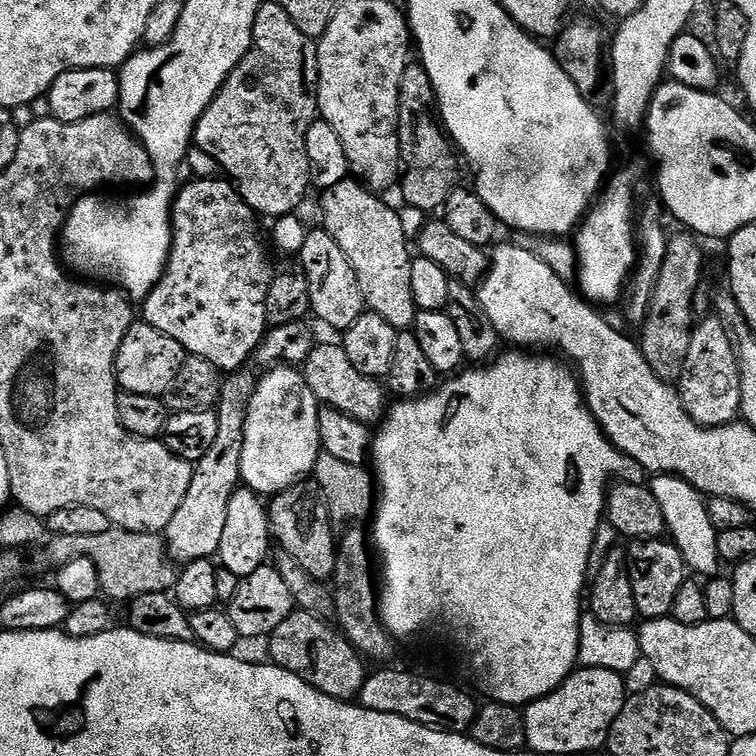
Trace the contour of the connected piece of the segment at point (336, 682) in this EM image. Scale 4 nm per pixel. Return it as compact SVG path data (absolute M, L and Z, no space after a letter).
M293 610L290 618L278 626L271 636L267 637L268 652L271 663L277 668L290 670L290 674L298 674L302 682L314 686L322 694L341 702L352 702L359 697L366 669L356 647L348 641L348 637L332 629L327 620L320 619L304 611Z

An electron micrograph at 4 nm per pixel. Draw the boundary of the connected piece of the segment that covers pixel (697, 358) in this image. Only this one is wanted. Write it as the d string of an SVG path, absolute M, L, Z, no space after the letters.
M719 318L704 320L695 325L690 338L690 354L678 382L680 400L689 418L704 428L720 428L740 416L742 378L738 374L738 358L732 336Z

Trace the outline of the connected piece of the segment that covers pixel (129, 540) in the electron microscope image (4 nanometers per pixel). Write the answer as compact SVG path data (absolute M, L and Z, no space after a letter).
M109 526L106 534L90 534L90 538L52 536L47 544L48 560L53 566L70 563L72 559L89 559L100 575L100 592L109 601L130 602L142 594L171 593L176 587L177 565L168 555L163 535L155 532L131 532Z

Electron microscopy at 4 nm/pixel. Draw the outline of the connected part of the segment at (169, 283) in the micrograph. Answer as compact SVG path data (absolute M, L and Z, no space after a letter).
M219 178L220 180L196 180L193 184L188 184L179 189L176 193L176 201L172 204L172 249L168 255L168 264L164 268L164 277L154 286L152 291L144 301L144 316L143 323L154 326L154 330L162 330L162 334L167 334L168 337L174 338L174 342L178 342L178 346L184 348L188 356L197 356L198 358L206 358L206 362L210 362L216 368L219 368L221 373L231 374L241 371L245 367L247 360L253 359L254 353L260 344L264 341L266 333L269 331L269 324L266 318L266 298L270 292L274 270L272 264L268 261L268 252L264 249L264 244L260 241L260 232L256 229L258 217L252 211L251 206L240 197L235 184L227 179Z

